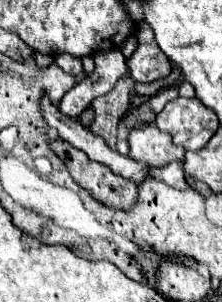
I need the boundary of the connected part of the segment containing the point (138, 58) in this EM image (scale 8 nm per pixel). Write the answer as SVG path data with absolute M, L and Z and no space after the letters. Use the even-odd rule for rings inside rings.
M148 23L139 24L139 46L127 61L129 73L137 83L151 83L171 73L171 63L155 43L153 30Z

